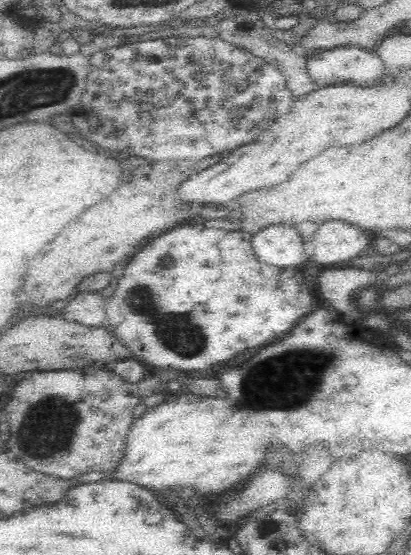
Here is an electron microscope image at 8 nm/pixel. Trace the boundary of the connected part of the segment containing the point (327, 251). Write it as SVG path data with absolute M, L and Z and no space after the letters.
M328 220L318 224L310 249L314 252L315 268L346 265L362 251L369 251L371 237L358 226L342 220Z

